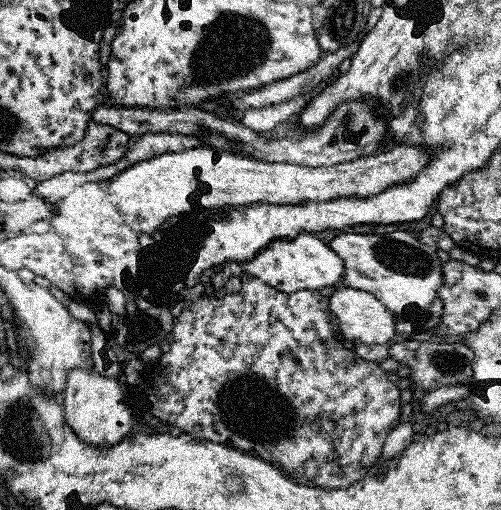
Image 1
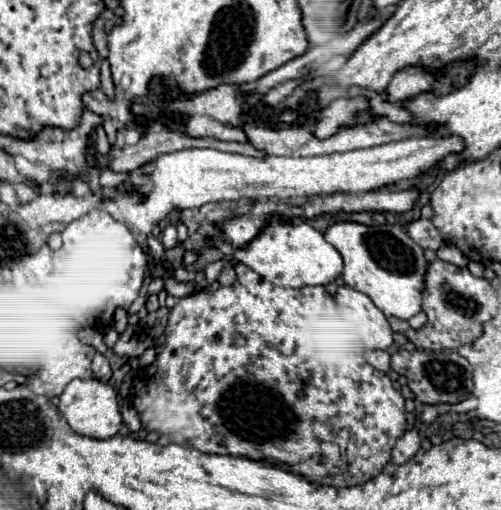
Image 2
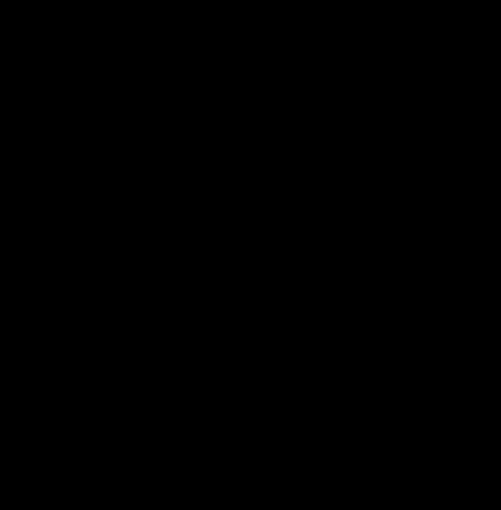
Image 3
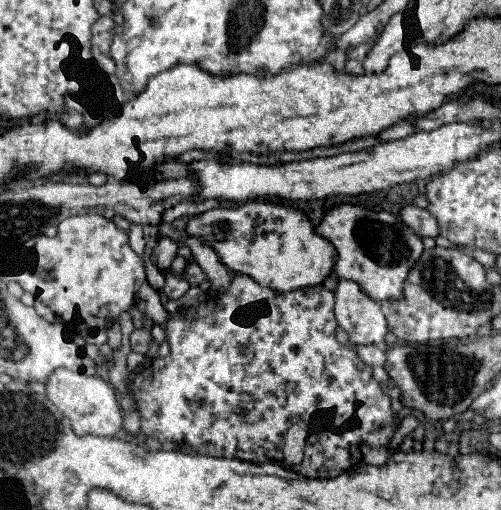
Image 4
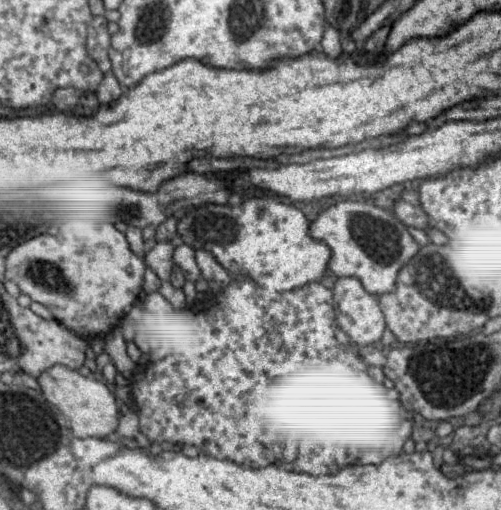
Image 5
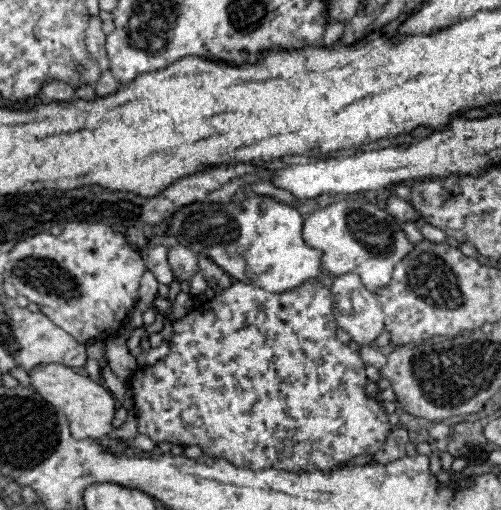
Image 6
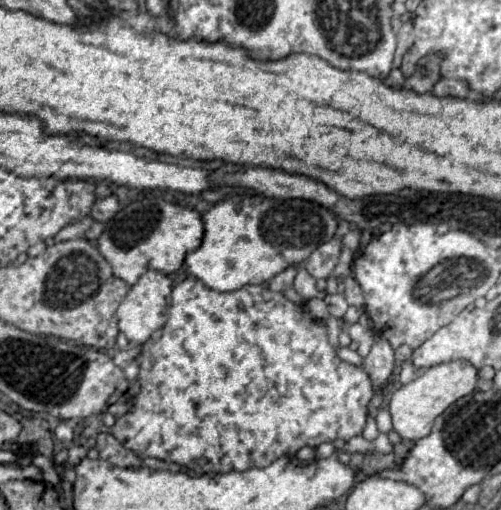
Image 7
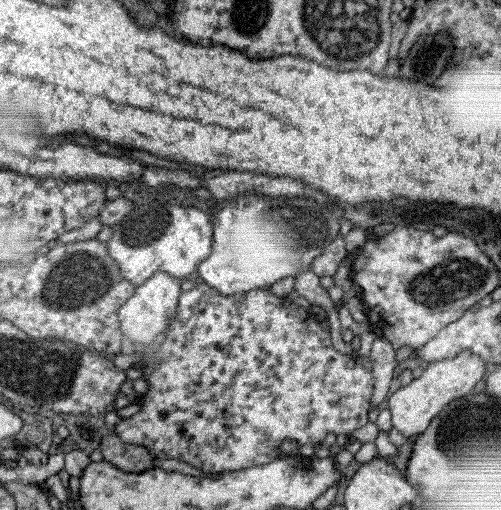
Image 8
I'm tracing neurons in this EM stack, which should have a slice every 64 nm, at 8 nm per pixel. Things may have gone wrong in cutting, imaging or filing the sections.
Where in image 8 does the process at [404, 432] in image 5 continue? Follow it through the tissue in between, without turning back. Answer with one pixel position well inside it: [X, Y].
[132, 459]

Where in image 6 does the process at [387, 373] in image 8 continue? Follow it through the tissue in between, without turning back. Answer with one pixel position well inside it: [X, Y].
[125, 365]

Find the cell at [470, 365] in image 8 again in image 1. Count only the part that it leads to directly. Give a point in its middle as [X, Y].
[97, 410]

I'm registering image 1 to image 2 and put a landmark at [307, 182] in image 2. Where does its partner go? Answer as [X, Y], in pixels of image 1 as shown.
[311, 193]

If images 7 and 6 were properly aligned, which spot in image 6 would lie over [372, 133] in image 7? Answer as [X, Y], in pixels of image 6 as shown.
[128, 133]

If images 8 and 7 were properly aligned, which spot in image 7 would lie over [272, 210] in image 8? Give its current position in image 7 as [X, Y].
[271, 208]

